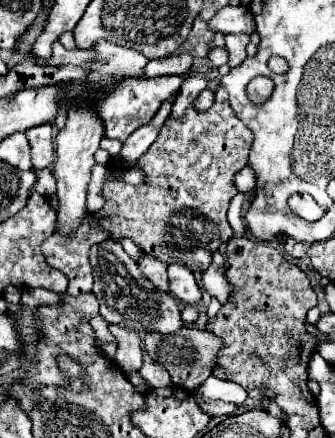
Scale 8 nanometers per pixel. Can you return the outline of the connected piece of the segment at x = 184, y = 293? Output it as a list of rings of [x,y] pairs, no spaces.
[[[169,264],[169,292],[183,304],[197,304],[201,300],[201,288],[193,272],[181,264]]]

